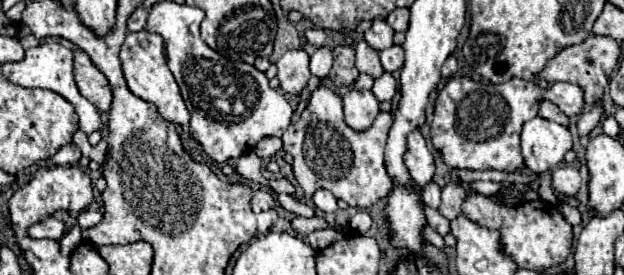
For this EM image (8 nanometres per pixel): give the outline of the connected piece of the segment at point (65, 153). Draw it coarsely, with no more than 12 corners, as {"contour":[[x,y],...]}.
{"contour":[[76,144],[62,146],[52,164],[76,166],[82,152]]}

